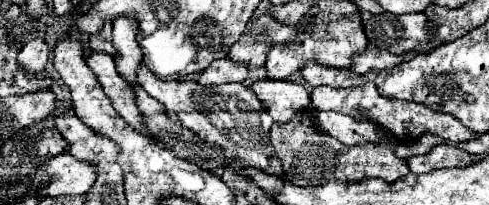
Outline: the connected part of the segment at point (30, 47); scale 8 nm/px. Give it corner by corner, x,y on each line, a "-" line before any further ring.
36,38
36,40
30,40
22,46
20,54
18,54
18,64
26,70
26,72
32,72
32,74
38,74
38,72
44,72
46,68
46,62
48,62
48,46
42,38

